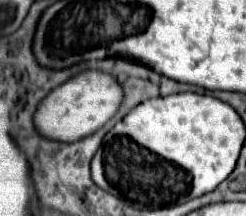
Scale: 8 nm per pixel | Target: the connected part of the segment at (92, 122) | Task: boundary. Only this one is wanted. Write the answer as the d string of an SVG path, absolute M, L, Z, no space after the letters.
M85 69L63 85L55 87L41 101L35 113L35 127L39 129L39 133L43 133L43 137L73 143L101 129L117 113L123 97L123 85L113 75L97 69Z

